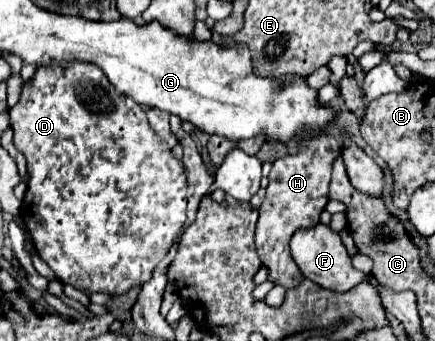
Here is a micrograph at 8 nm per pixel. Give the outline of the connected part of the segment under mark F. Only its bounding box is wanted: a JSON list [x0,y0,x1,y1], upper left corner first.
[291,223,381,293]

